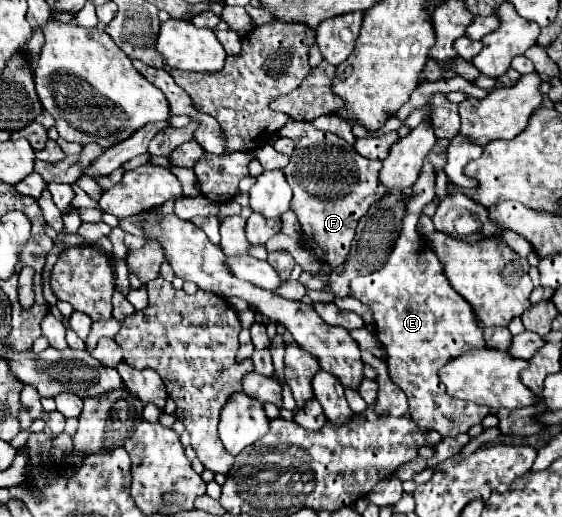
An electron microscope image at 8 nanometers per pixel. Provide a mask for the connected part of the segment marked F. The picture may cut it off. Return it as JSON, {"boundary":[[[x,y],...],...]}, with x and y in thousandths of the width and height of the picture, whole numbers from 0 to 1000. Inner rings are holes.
{"boundary":[[[512,234],[495,261],[523,273],[523,296],[516,315],[505,323],[505,338],[523,369],[516,404],[527,408],[541,474],[577,509],[601,516],[612,509],[623,470],[630,462],[630,443],[637,424],[655,408],[655,400],[687,377],[687,362],[673,350],[676,311],[658,311],[641,304],[616,273],[591,257],[566,253],[541,234]]]}

